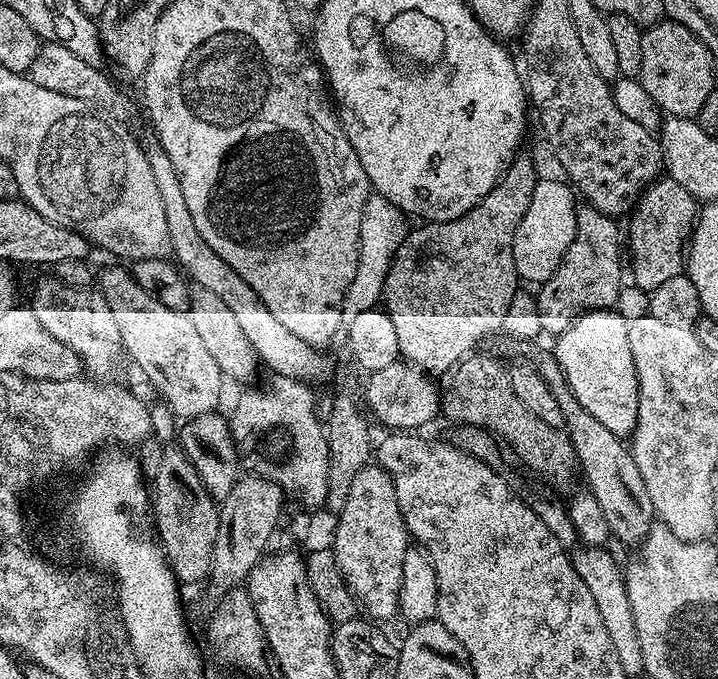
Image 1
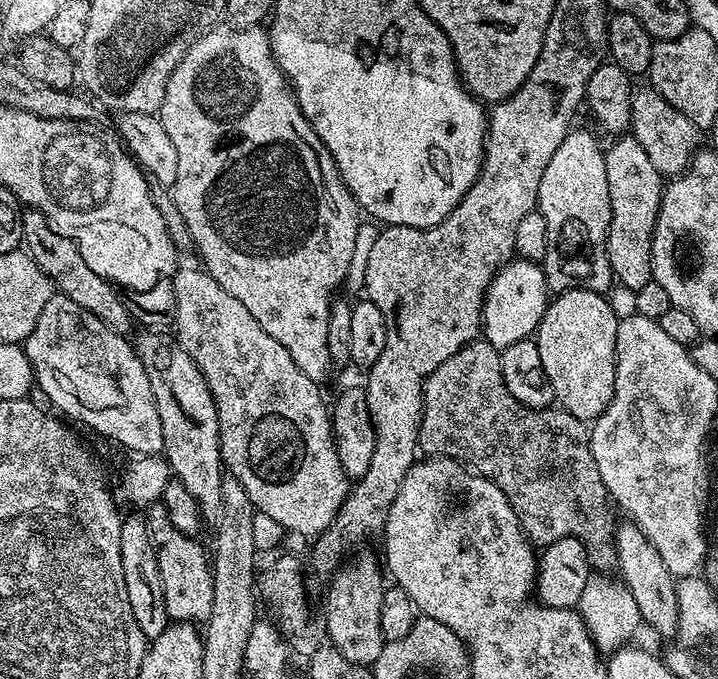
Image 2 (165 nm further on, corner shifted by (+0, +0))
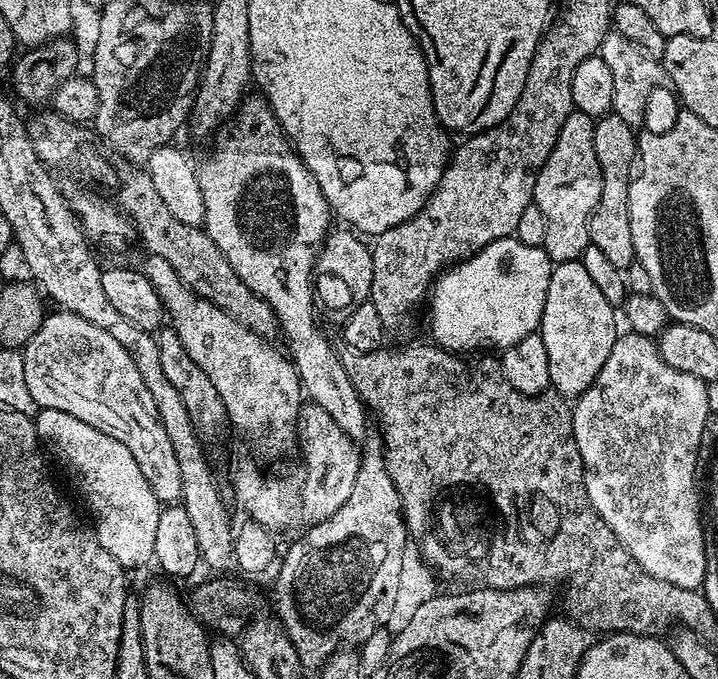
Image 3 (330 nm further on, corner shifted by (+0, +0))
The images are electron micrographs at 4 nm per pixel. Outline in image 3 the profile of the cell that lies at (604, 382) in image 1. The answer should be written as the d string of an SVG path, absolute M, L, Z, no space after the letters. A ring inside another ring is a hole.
M571 260L553 267L538 331L542 342L546 342L550 385L559 395L579 398L598 378L610 350L614 350L616 316L618 320L617 309L598 291L583 262Z

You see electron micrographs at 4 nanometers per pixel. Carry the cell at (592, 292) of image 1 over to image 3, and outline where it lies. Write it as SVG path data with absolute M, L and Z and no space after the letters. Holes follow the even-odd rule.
M573 111L558 134L558 142L536 175L532 199L546 214L546 238L542 245L553 265L580 260L588 249L588 217L596 211L602 198L602 170L594 154L593 117Z

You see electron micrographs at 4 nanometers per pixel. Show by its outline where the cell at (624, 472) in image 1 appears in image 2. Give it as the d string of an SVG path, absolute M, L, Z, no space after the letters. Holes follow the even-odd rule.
M631 522L617 523L614 528L616 538L616 565L619 577L630 594L634 596L642 621L652 627L660 636L671 637L678 622L678 596L676 594L677 581L666 570L666 562L662 562L662 554L654 550L654 544L638 526Z

